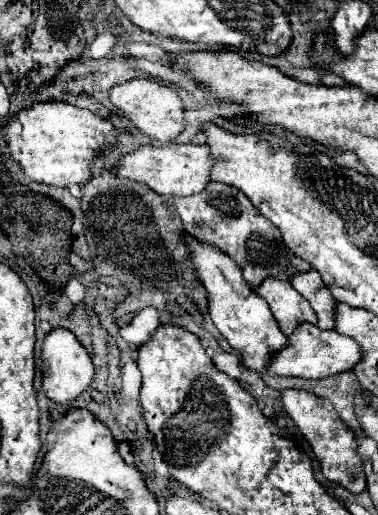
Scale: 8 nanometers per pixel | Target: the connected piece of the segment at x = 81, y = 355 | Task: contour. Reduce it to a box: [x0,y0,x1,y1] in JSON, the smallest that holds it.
[42,328,94,404]

